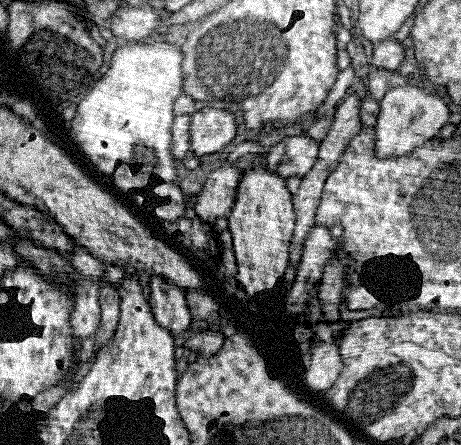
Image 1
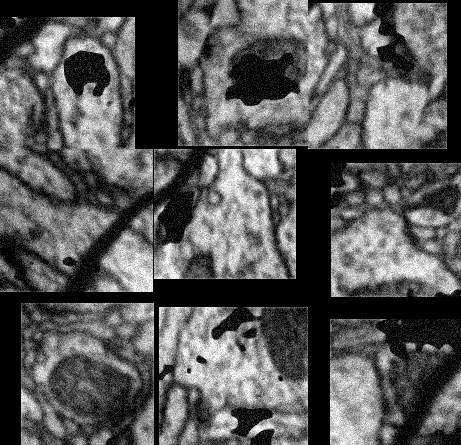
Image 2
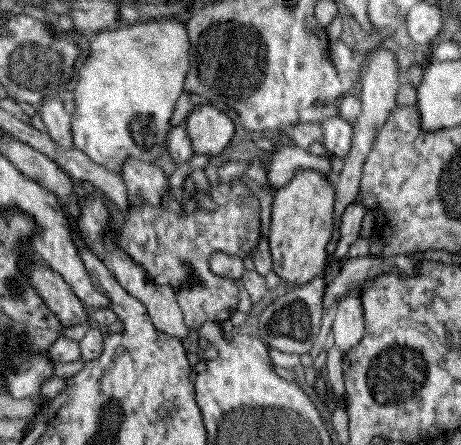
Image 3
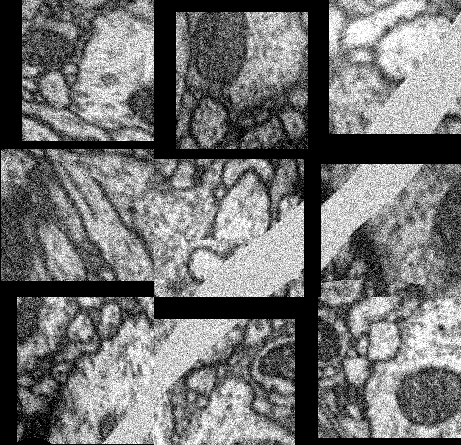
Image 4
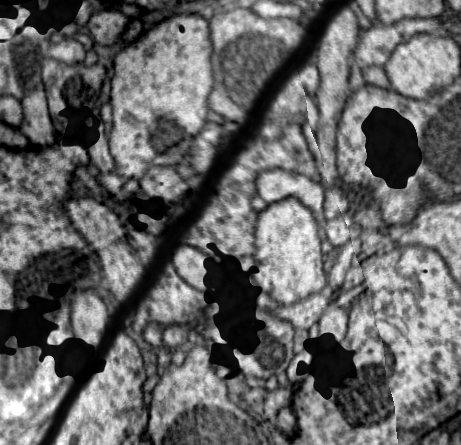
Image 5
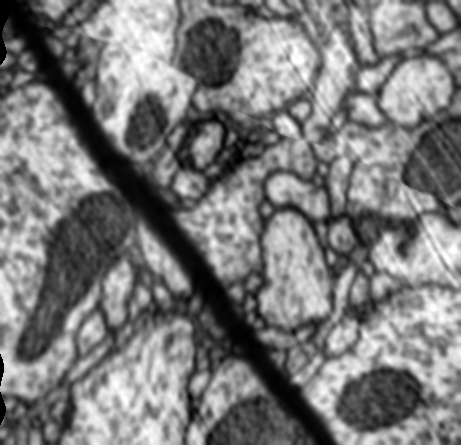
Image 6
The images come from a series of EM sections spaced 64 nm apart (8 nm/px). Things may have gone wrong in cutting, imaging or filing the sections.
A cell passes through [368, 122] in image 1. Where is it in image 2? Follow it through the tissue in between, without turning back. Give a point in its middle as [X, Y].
[357, 108]

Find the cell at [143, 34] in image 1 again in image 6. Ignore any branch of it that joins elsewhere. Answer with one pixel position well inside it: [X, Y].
[56, 2]

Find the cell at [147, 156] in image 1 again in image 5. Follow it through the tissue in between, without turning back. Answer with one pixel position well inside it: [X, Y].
[158, 81]

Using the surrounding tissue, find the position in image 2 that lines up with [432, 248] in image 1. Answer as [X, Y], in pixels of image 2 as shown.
[283, 369]

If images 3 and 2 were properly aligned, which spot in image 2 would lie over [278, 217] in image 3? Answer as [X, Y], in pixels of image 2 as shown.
[64, 94]

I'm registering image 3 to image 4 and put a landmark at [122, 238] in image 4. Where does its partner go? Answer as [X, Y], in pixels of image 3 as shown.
[118, 289]

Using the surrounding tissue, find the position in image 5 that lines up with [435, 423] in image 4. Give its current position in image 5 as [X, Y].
[373, 427]

